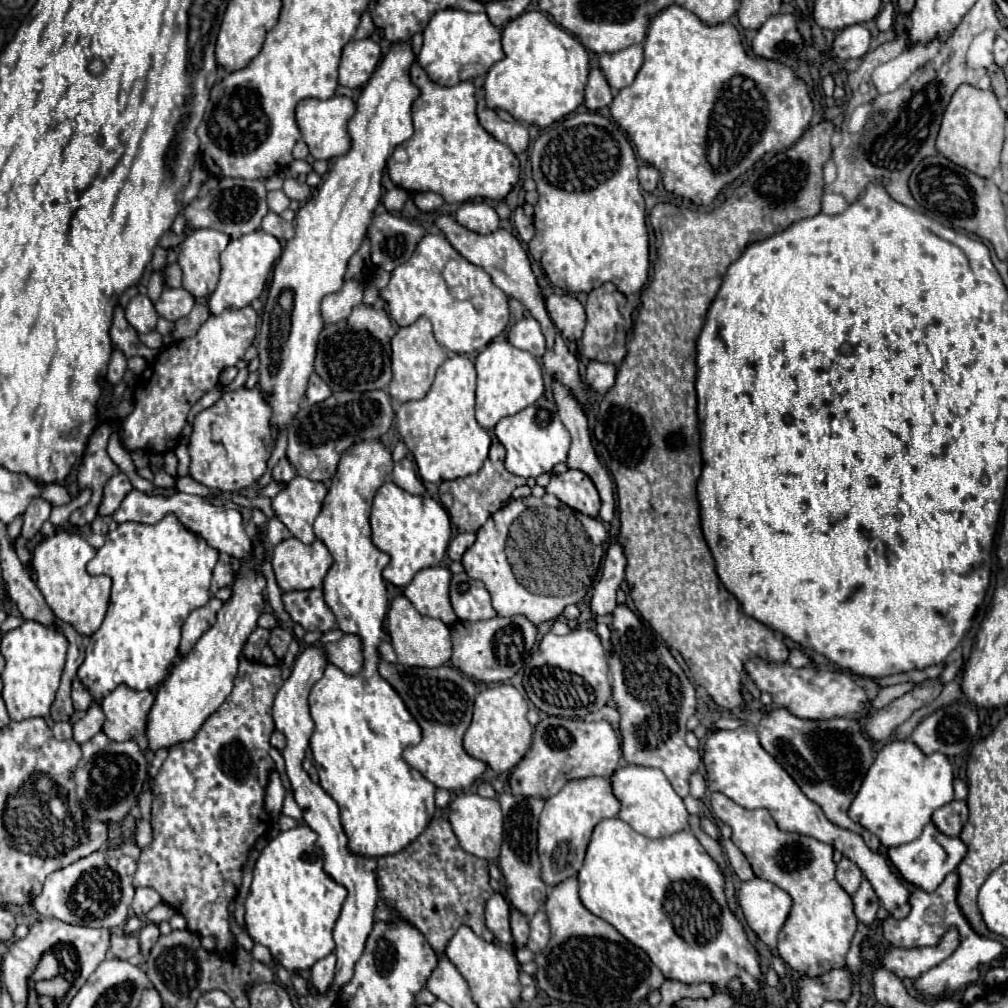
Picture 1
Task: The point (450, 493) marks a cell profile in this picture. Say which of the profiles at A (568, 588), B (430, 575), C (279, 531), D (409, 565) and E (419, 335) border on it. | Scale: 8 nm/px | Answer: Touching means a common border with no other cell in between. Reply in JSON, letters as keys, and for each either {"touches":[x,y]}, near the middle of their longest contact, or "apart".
{"A":{"touches":[491,515]},"B":"apart","C":"apart","D":{"touches":[444,508]},"E":"apart"}

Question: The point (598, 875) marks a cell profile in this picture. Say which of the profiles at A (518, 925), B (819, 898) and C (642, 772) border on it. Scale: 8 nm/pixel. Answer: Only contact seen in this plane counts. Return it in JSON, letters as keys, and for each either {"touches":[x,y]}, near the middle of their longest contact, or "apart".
{"A":"apart","B":"apart","C":{"touches":[645,835]}}

